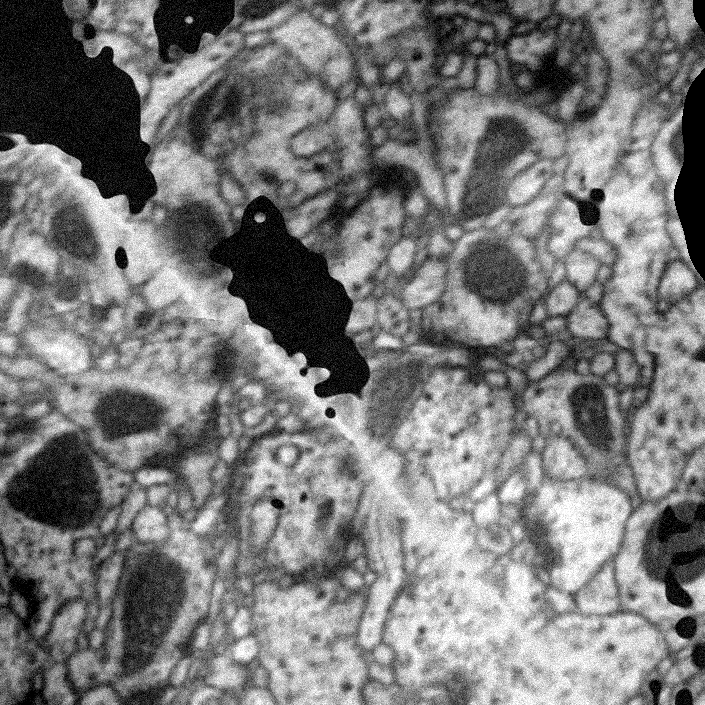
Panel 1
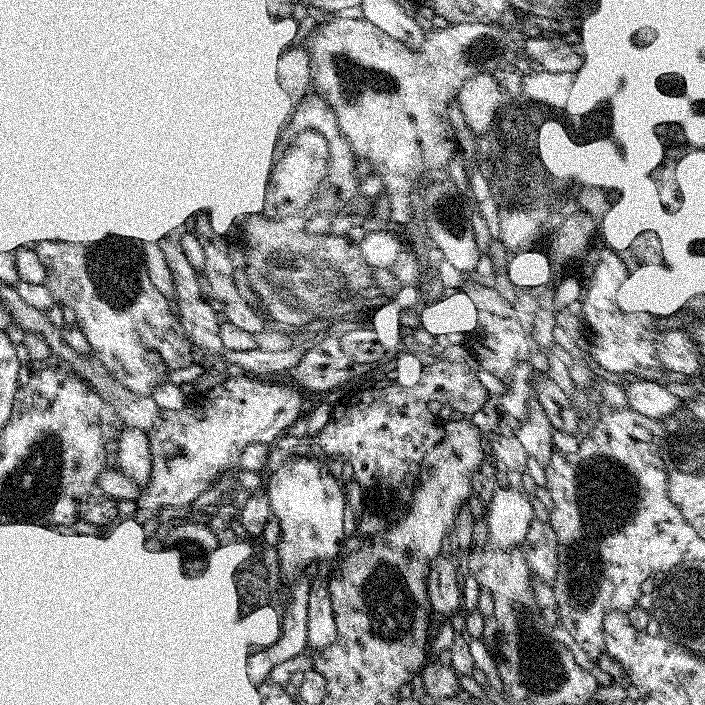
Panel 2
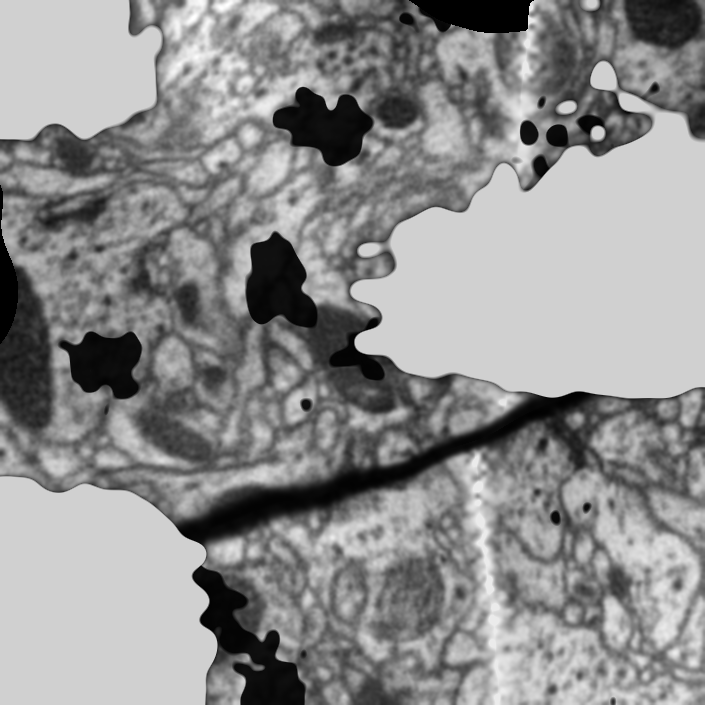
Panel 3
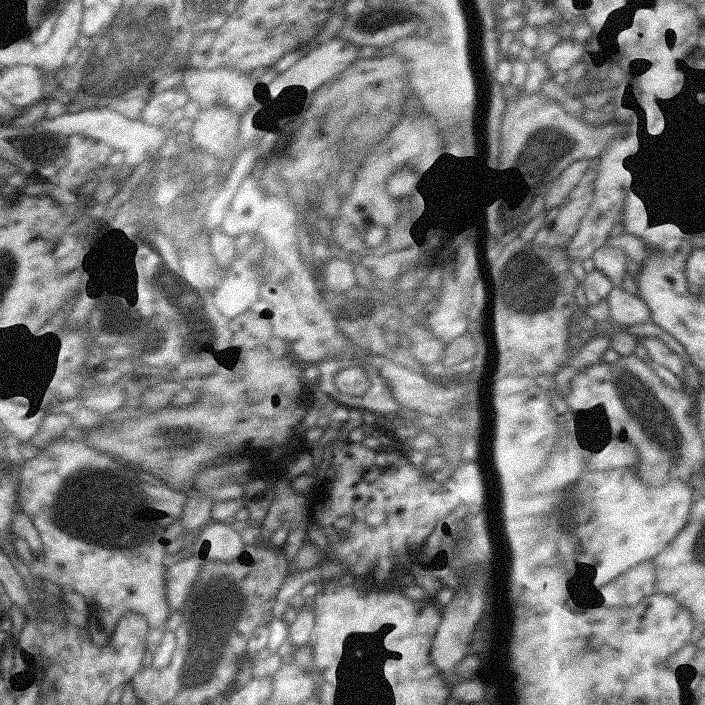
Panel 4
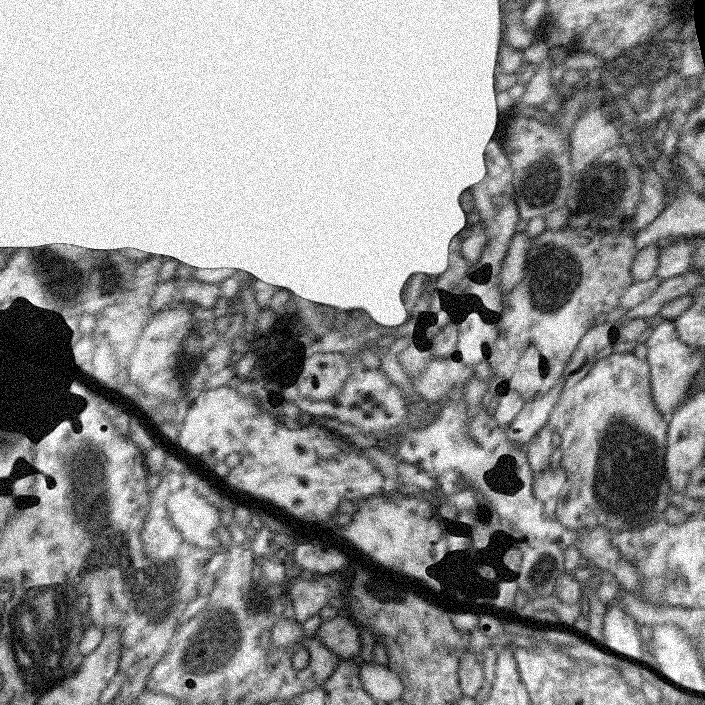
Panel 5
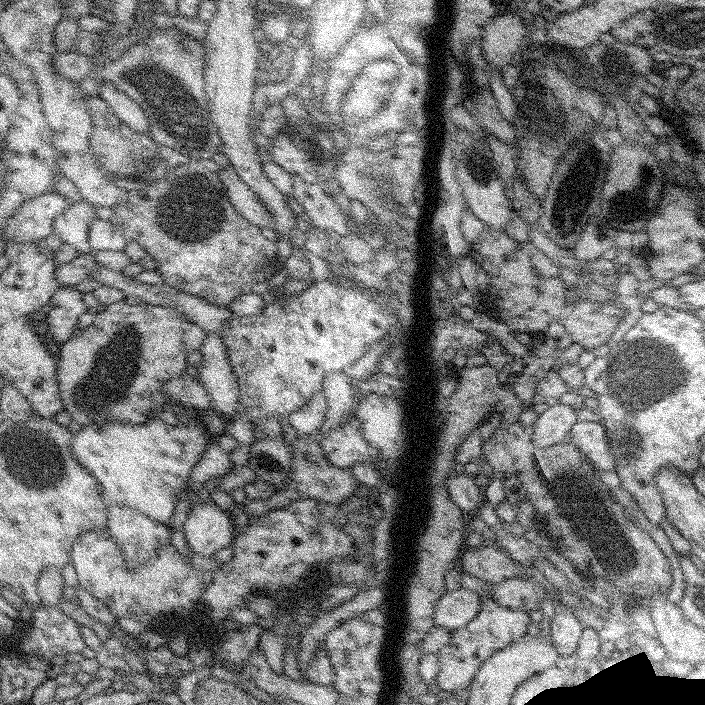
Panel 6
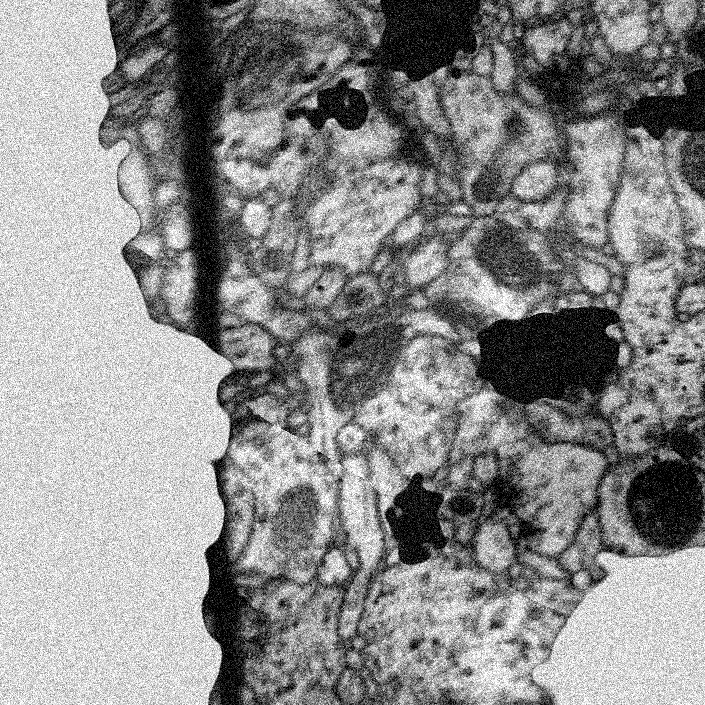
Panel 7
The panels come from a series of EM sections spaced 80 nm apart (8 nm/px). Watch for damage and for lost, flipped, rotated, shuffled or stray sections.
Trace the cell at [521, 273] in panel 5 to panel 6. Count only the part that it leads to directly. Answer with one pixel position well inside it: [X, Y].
[244, 201]

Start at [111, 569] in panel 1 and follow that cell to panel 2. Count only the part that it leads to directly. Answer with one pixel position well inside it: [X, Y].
[539, 550]

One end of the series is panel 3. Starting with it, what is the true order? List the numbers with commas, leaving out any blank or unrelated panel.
3, 7, 1, 4, 6, 2, 5

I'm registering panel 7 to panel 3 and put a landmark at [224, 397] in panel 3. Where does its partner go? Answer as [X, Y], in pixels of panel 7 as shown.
[144, 276]

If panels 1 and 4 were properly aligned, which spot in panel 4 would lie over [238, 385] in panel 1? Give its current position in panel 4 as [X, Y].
[325, 411]

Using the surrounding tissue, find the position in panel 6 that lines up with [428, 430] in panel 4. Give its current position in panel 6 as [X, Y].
[397, 346]

